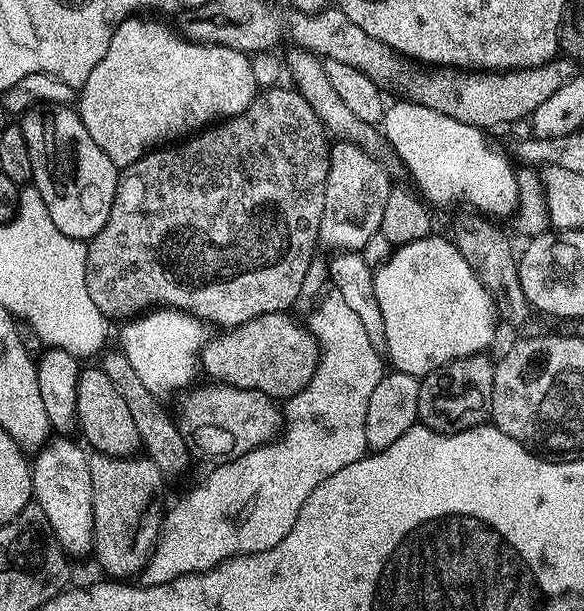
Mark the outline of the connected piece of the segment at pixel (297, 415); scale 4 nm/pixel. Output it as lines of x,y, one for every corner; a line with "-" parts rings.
327,291
317,304
318,309
311,314
308,327
318,343
318,365
310,381
285,401
284,427
280,435
235,460
215,463
199,488
182,497
171,510
169,507
162,521
162,533
154,544
154,553
141,573
143,585
171,584
178,576
189,576
193,570
205,570
212,562
221,562
227,556
265,552
269,545
280,542
280,538
292,530
304,502
324,478
336,474
336,470
344,470
344,466
352,466
352,462
367,455
364,426
368,398
372,398
372,390
376,390
384,375
383,357
379,349
368,342
368,333
360,326
360,317
352,314
341,294

